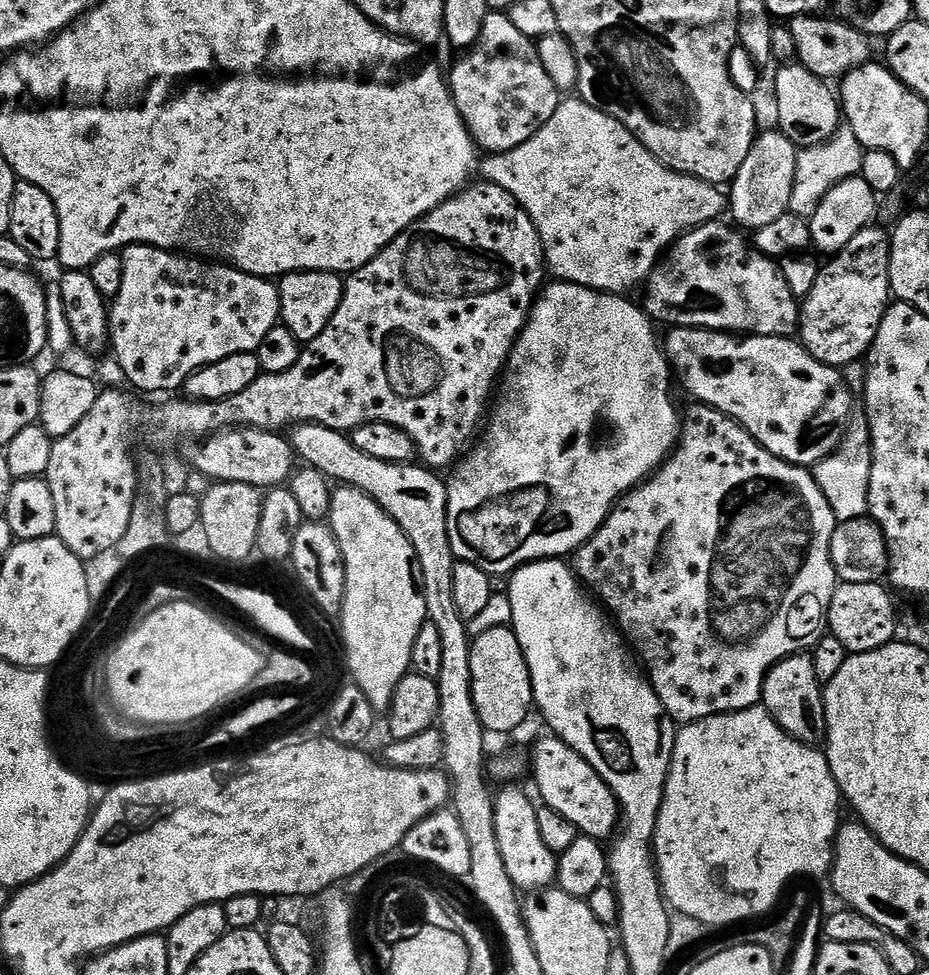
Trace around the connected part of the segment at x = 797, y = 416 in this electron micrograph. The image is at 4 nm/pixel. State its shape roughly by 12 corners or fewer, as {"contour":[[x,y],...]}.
{"contour":[[672,328],[675,375],[770,454],[844,444],[841,369],[792,336]]}

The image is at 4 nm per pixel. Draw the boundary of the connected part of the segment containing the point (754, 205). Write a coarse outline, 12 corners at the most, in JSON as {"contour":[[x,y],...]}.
{"contour":[[757,135],[730,184],[741,229],[789,215],[796,143]]}

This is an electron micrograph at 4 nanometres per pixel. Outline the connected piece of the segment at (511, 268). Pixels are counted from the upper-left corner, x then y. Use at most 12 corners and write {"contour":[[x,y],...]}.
{"contour":[[473,183],[351,273],[237,426],[398,426],[469,451],[546,284],[530,214]]}

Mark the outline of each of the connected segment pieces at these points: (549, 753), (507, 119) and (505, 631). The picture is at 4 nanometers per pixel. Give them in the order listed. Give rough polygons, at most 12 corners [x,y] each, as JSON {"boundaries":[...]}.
{"boundaries":[[[565,740],[537,746],[543,807],[581,836],[607,841],[616,795]],[[489,12],[450,72],[485,153],[534,138],[562,94],[534,41]],[[511,627],[472,641],[472,693],[489,733],[533,711],[531,672]]]}

